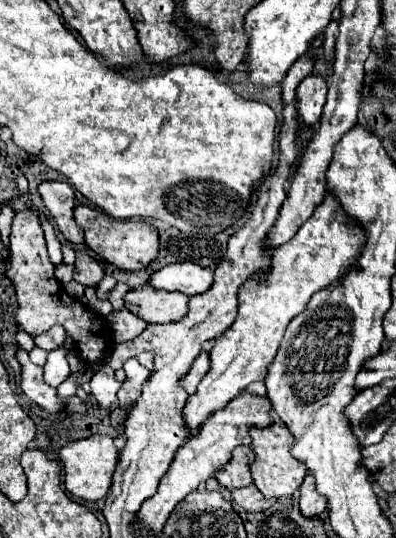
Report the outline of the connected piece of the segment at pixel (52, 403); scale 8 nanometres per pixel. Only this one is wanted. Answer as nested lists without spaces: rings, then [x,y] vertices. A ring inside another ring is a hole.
[[[18,348],[16,350],[16,358],[22,366],[22,390],[24,394],[34,402],[38,404],[40,408],[44,408],[46,412],[62,412],[64,414],[64,406],[62,402],[58,400],[56,396],[56,388],[48,386],[42,378],[42,366],[34,364],[28,356],[26,350]]]

